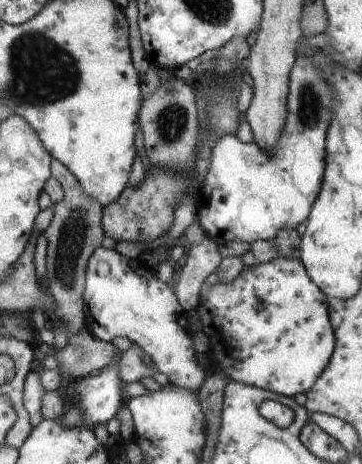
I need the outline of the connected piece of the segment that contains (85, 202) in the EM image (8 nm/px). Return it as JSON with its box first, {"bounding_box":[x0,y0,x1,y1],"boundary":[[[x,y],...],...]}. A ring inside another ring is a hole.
{"bounding_box":[45,160,105,335],"boundary":[[[52,160],[50,174],[64,191],[64,198],[55,204],[55,215],[47,230],[45,282],[50,294],[56,299],[55,320],[69,326],[70,335],[86,328],[84,320],[84,287],[86,286],[86,267],[94,251],[102,246],[105,238],[102,230],[102,208],[96,201],[89,199],[80,188],[77,180],[68,172],[61,162]]]}

